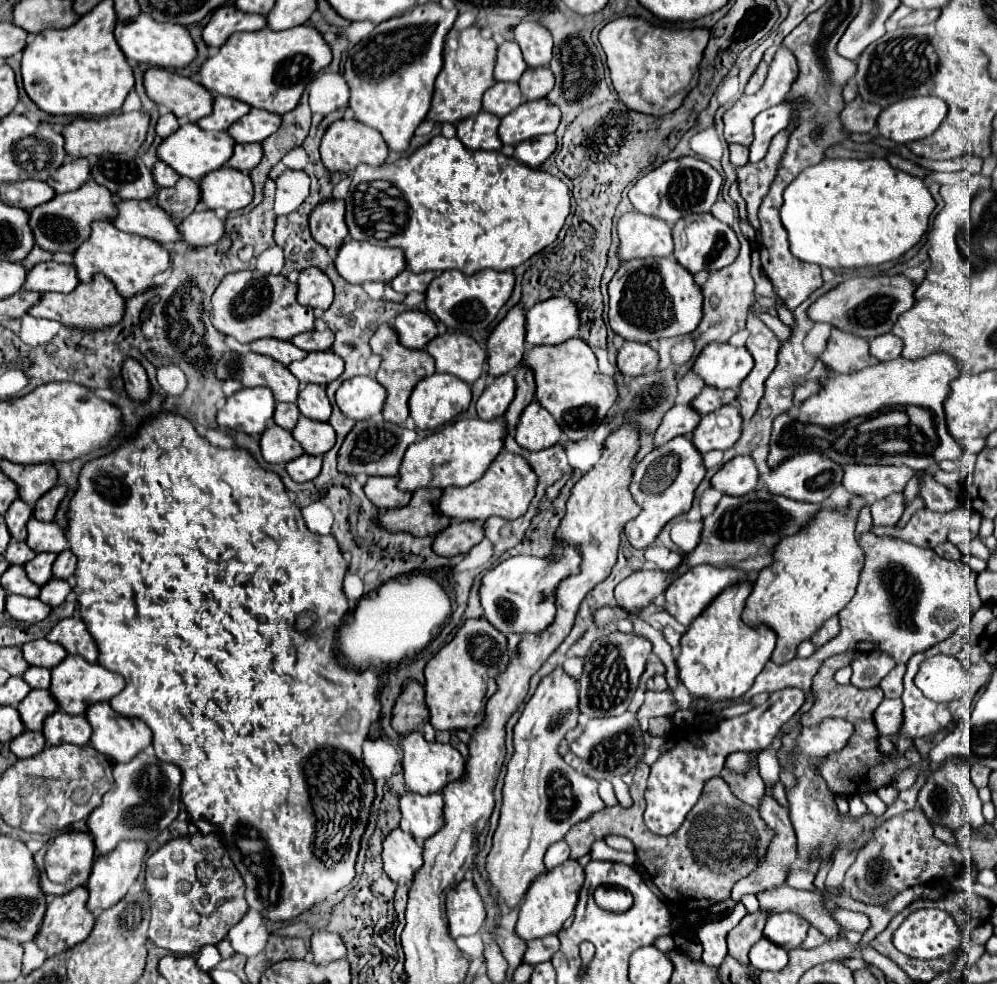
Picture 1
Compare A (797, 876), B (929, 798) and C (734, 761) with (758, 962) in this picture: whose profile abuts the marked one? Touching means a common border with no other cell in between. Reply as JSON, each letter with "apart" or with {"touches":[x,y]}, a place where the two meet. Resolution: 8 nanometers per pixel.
{"A":"apart","B":"apart","C":"apart"}

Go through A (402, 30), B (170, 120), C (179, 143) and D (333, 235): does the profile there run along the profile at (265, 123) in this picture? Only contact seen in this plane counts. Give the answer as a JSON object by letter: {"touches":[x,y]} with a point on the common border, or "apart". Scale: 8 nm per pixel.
{"A":"apart","B":"apart","C":{"touches":[231,136]},"D":"apart"}

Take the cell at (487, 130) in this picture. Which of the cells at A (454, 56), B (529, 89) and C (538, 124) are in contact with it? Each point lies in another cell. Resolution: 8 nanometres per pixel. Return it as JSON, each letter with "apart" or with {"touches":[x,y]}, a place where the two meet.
{"A":{"touches":[468,117]},"B":"apart","C":{"touches":[498,135]}}

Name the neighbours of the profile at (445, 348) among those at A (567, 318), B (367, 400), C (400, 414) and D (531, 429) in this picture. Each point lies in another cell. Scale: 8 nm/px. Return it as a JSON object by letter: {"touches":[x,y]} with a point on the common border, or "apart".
{"A":"apart","B":"apart","C":{"touches":[431,357]},"D":"apart"}

